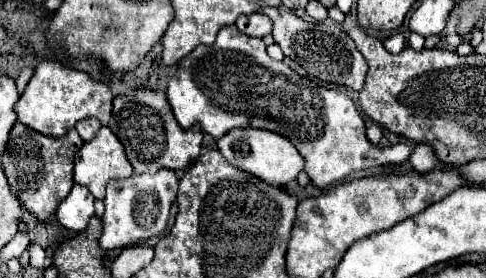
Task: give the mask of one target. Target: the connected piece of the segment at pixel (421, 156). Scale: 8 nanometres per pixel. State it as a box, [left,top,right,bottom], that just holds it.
[409,144,443,174]

